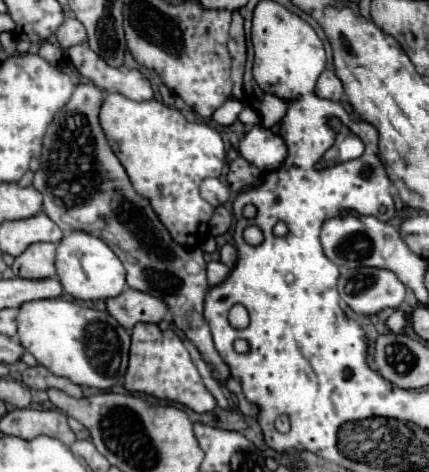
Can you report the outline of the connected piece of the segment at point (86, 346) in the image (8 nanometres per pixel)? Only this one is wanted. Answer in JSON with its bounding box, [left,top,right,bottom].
[17,300,131,390]

